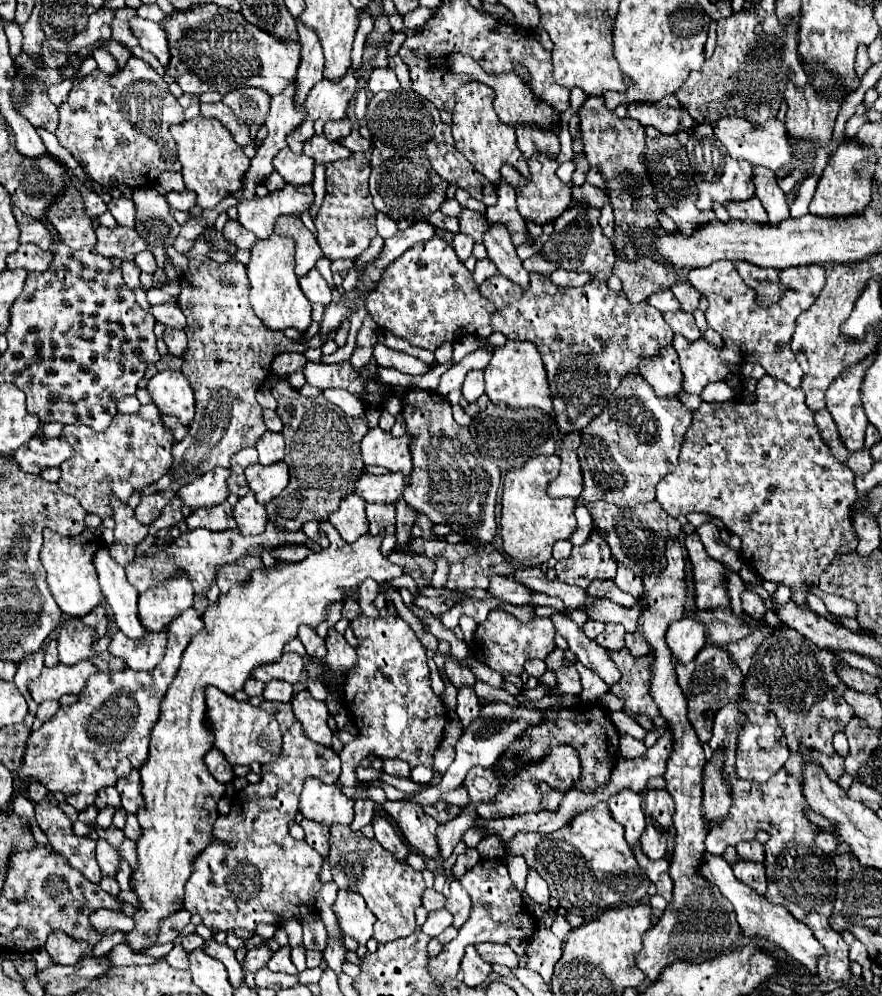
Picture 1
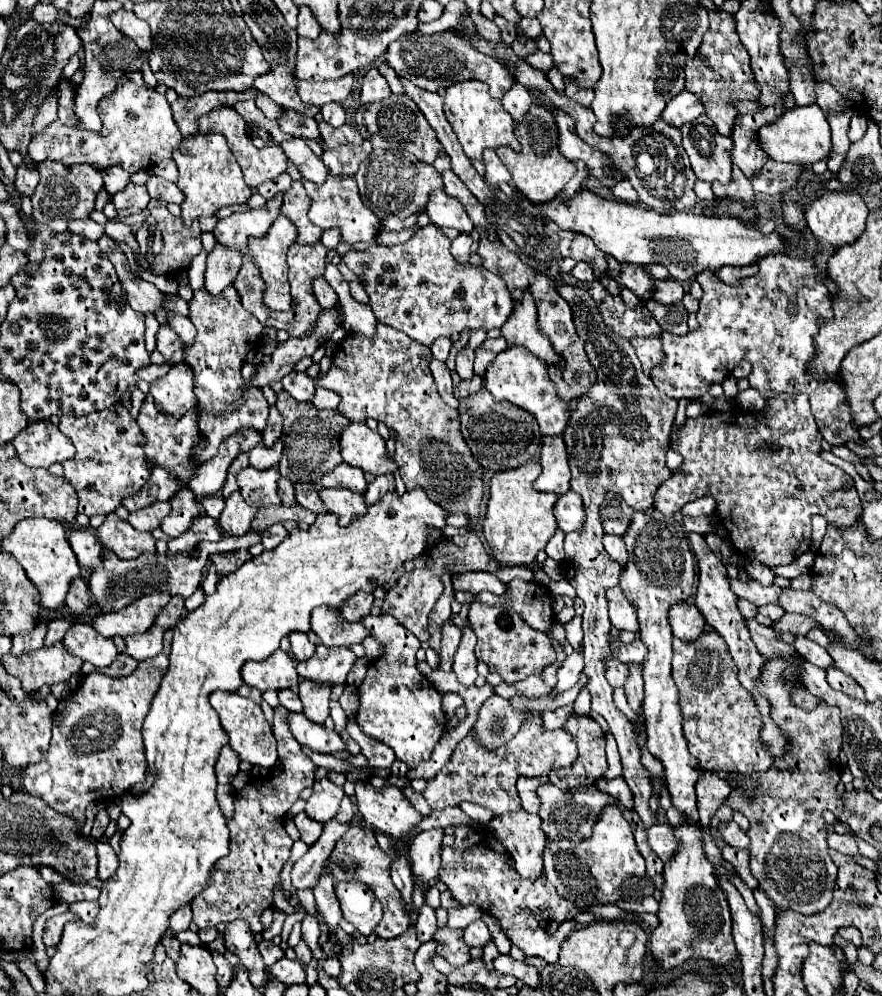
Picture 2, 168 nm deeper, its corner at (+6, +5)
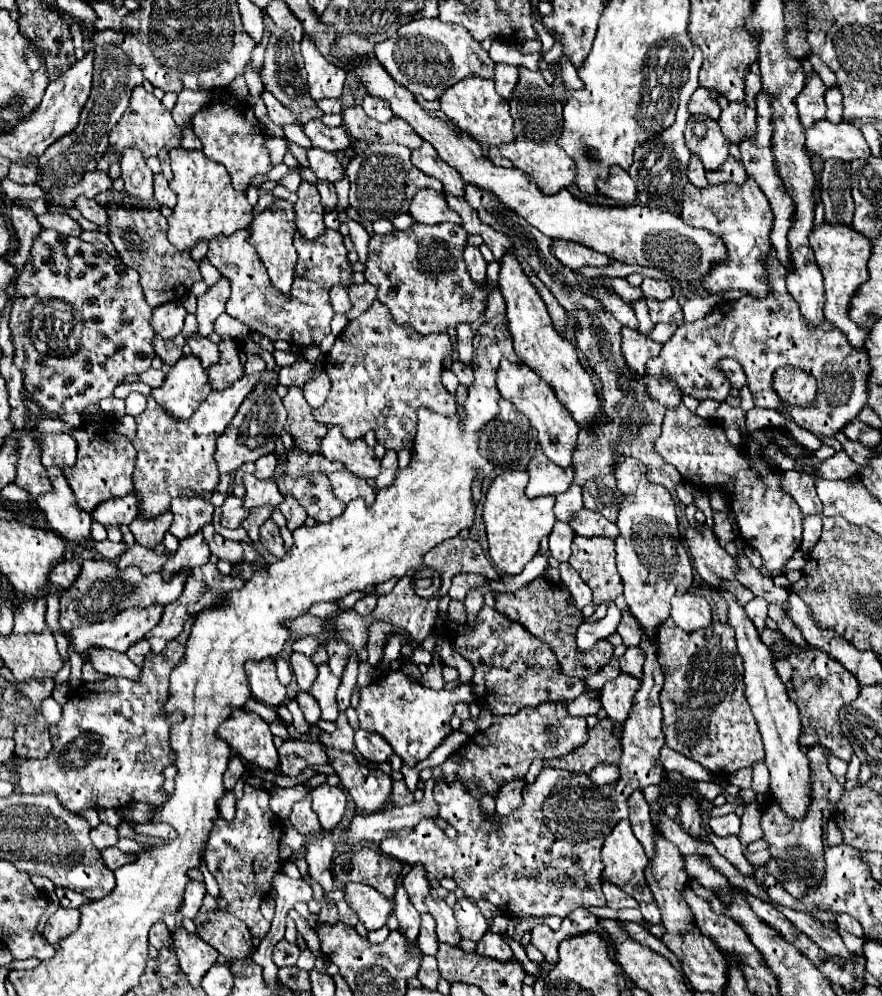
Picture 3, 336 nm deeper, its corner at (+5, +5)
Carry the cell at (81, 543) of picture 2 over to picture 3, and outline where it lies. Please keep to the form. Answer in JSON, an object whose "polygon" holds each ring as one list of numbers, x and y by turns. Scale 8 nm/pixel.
{"polygon":[[50,467,48,475,52,477,54,491,42,495,36,505,46,515,50,529,74,545,92,549,94,539,90,535,90,513,78,509,74,493,60,467]]}

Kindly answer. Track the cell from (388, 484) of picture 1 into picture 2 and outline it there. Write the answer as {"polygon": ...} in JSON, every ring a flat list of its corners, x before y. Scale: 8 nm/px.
{"polygon":[[339,463,335,469,325,473,325,477,321,477,319,487,345,487,345,489,363,493,367,489,367,481,361,469,351,467,347,463]]}

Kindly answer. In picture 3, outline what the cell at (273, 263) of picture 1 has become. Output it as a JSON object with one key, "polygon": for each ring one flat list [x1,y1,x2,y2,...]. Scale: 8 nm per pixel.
{"polygon":[[274,199,272,205,260,213,258,217,254,217,252,225,250,225,250,243,254,245,254,249,258,251,270,279,272,279,272,285,284,293,284,295,290,295,290,289,292,289,292,281,294,281,294,267,296,267,296,259,298,259,298,253,292,245,292,237,296,233,296,223,294,223,294,205,288,203,288,201,280,201,280,199]]}

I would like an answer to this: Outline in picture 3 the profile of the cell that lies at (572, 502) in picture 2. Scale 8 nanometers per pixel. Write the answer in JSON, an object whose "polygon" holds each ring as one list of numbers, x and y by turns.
{"polygon":[[574,483,564,491,556,495,556,503,554,503,554,515,558,521,570,523,574,519,574,515,582,509,582,489,576,487]]}

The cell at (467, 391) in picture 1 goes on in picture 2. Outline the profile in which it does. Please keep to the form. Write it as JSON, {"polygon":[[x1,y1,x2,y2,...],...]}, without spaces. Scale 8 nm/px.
{"polygon":[[463,347,459,353,457,353,457,359,455,359,455,369,459,373,461,379,469,381,473,377,473,357,475,357,475,351,471,347]]}

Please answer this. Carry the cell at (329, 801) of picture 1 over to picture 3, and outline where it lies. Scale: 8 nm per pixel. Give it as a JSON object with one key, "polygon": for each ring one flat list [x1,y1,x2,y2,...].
{"polygon":[[320,785,312,789,312,811,318,815,320,825,332,829,340,823,346,811,346,795,336,785]]}

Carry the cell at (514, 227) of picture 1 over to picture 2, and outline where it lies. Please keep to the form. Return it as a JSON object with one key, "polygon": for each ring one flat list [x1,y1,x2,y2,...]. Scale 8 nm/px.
{"polygon":[[485,149,483,151,483,163,485,163,485,181,497,189,499,181,511,181,511,173,507,171,507,167,499,161,499,157,493,149]]}

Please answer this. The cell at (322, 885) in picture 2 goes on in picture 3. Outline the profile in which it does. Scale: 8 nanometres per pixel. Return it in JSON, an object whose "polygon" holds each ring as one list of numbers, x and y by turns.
{"polygon":[[320,831,326,833,326,837,322,841,316,841,310,845,306,861,310,867,310,877,314,881,318,881,324,889,324,895,334,891,334,875,332,875,332,859,334,859,334,841,332,835,328,831]]}

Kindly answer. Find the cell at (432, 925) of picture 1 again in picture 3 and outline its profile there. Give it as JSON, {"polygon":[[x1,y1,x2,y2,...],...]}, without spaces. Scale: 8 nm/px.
{"polygon":[[430,913,422,915,422,927,420,927,420,949,424,955,434,955,438,949,438,937,436,937,436,921]]}

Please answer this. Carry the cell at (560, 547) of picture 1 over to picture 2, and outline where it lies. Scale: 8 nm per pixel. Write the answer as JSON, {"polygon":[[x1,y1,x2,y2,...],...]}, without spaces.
{"polygon":[[557,529,557,531,555,531,555,535,551,537,551,541,549,541,549,543,547,543,547,547,545,547,547,555,549,555,551,559,555,559,555,561,563,561,563,559,565,559,563,539,565,539,565,533,563,533,561,529]]}

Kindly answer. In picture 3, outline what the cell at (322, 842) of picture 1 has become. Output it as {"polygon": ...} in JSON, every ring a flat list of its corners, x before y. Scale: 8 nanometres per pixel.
{"polygon":[[308,797,294,803,292,807,292,813,290,813,290,823,296,827,298,833,302,835,308,835,308,833,316,833,320,831,320,823,318,823,318,817,316,813,312,813,312,807,310,807,310,801]]}

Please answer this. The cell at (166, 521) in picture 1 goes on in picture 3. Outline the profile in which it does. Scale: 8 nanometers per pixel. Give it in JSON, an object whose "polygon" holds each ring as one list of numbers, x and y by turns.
{"polygon":[[176,497,172,501,170,511,174,513,174,521,170,525,170,533,176,539,184,539,200,531,206,523,212,521,214,507,208,499,200,497]]}

